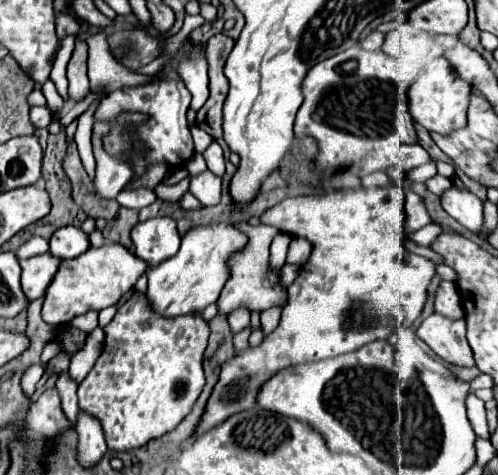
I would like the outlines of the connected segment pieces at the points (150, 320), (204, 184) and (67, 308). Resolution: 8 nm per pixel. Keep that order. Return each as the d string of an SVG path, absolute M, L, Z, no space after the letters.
M134 293L124 305L118 307L114 319L104 327L104 351L92 371L78 387L80 409L96 415L104 427L108 449L128 451L146 445L150 439L172 431L192 409L204 387L202 357L210 337L210 325L198 313L184 317L162 317L150 307L146 293Z
M204 171L200 175L190 177L190 193L202 203L202 205L216 205L220 201L220 177L212 171Z
M106 243L98 249L90 247L80 257L66 259L60 263L52 283L46 289L42 319L50 325L66 325L82 313L102 311L110 305L116 305L120 297L134 287L138 277L146 273L146 269L148 265L142 263L142 259L138 259L118 243Z

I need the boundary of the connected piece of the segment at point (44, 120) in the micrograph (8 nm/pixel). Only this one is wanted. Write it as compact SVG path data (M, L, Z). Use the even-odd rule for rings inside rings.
M32 107L30 109L30 121L40 129L40 127L48 127L52 121L50 109L48 107Z

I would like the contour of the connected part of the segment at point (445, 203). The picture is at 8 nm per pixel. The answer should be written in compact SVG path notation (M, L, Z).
M452 185L440 197L442 209L468 231L482 231L482 201L466 187Z

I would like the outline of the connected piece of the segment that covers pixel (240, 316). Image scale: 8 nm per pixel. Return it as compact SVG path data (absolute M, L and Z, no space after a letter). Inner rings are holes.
M236 309L234 313L230 313L228 323L230 323L230 327L232 327L234 333L238 333L240 329L244 329L244 327L250 323L250 313L248 313L248 309Z

